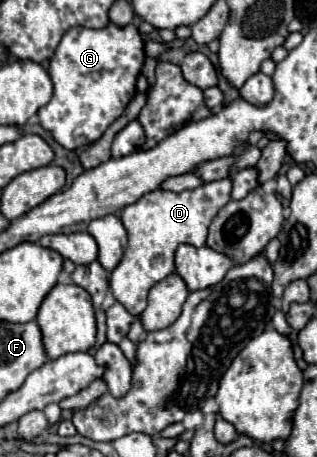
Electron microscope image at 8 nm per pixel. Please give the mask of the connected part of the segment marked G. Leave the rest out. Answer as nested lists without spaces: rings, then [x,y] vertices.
[[[109,23],[103,29],[89,29],[89,27],[79,27],[79,25],[67,29],[49,61],[47,73],[53,81],[53,97],[47,105],[43,105],[37,111],[41,127],[49,131],[53,139],[65,149],[91,145],[105,133],[105,129],[125,111],[127,103],[135,97],[135,83],[141,73],[143,61],[145,61],[143,39],[133,23],[125,27]]]

